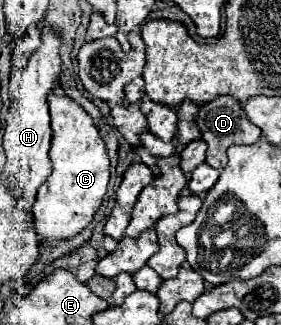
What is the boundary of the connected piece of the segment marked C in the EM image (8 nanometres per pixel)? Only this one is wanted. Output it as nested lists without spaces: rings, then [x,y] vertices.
[[[52,92],[48,96],[48,106],[52,126],[52,146],[48,154],[52,160],[52,172],[38,188],[32,214],[40,240],[56,242],[74,238],[92,222],[108,188],[110,160],[92,118],[72,98]]]

